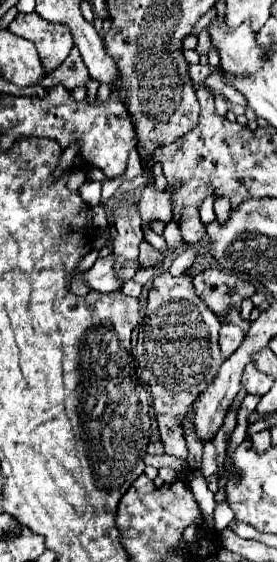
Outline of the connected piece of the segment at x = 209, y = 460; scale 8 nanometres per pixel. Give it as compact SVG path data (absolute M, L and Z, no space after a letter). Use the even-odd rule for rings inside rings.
M212 440L204 444L204 458L202 458L202 468L200 468L200 470L202 470L202 474L204 474L204 476L216 474L216 470L218 470L218 462L216 462L216 448L214 448Z

